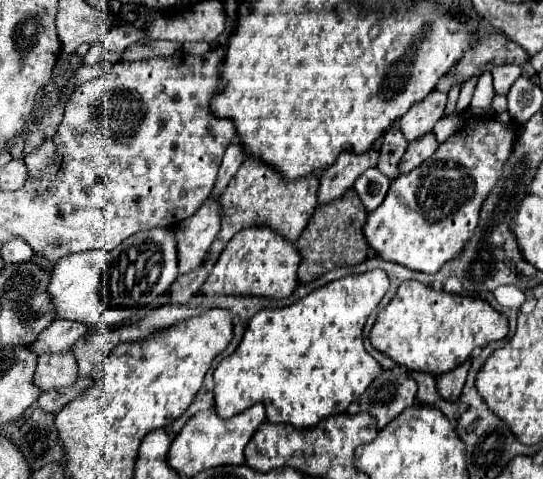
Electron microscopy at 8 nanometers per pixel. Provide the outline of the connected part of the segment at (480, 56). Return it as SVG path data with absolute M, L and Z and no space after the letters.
M488 35L472 45L466 55L452 67L454 85L464 85L470 77L480 77L482 71L490 71L496 65L522 65L526 61L526 51L518 43L506 39L504 35Z

